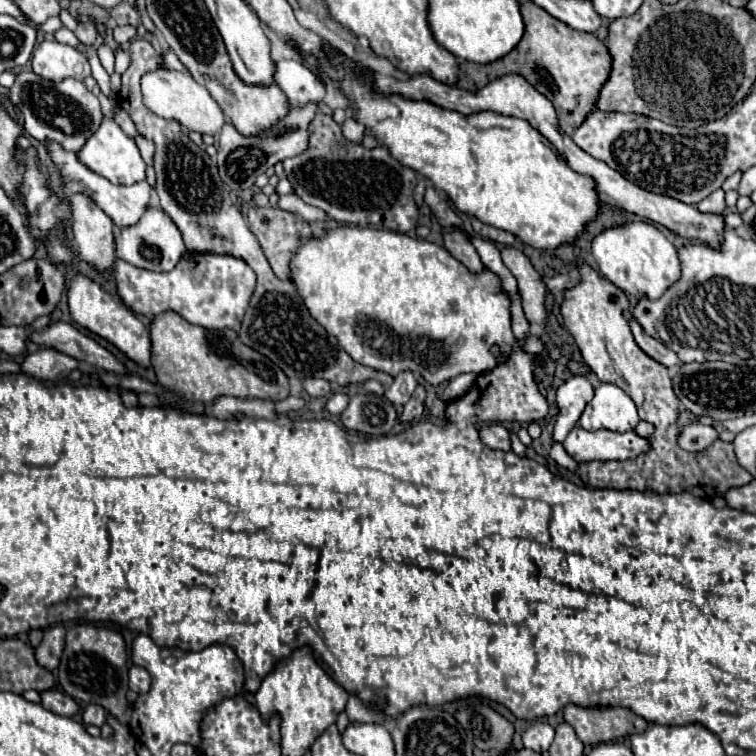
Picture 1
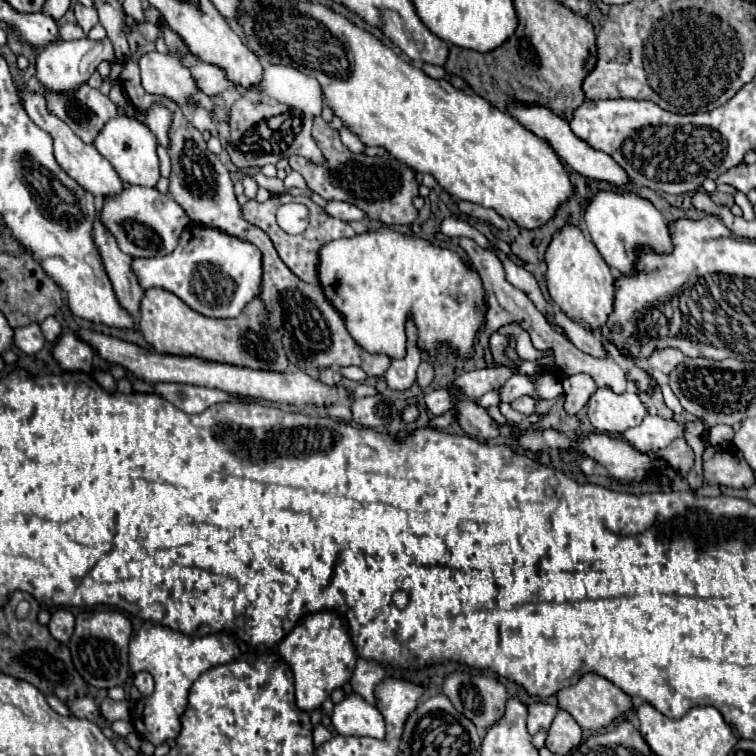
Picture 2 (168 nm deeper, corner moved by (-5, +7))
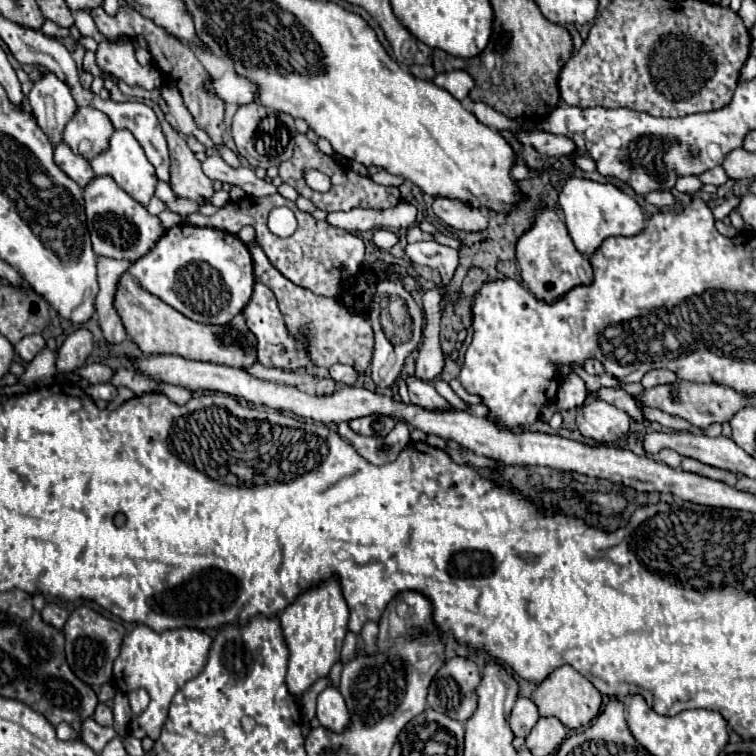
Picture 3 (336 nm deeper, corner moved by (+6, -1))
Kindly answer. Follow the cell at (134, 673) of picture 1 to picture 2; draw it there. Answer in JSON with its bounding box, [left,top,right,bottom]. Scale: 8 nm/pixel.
[134,672,154,696]

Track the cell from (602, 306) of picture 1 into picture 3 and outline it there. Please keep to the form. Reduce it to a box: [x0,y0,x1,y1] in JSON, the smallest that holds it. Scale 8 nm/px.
[517,210,593,304]

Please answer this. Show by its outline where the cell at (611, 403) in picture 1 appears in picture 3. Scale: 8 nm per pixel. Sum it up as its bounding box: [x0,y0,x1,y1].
[577,400,631,444]

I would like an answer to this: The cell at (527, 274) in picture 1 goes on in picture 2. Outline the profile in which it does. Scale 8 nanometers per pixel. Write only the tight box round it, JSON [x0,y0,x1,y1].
[554,310,608,358]

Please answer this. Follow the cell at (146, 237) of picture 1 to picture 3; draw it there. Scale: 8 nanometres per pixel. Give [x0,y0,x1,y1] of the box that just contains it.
[85,176,167,262]

